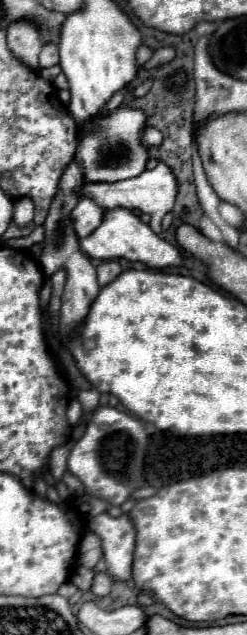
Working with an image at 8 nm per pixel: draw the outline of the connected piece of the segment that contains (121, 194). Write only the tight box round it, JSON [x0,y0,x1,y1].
[81,163,179,233]

